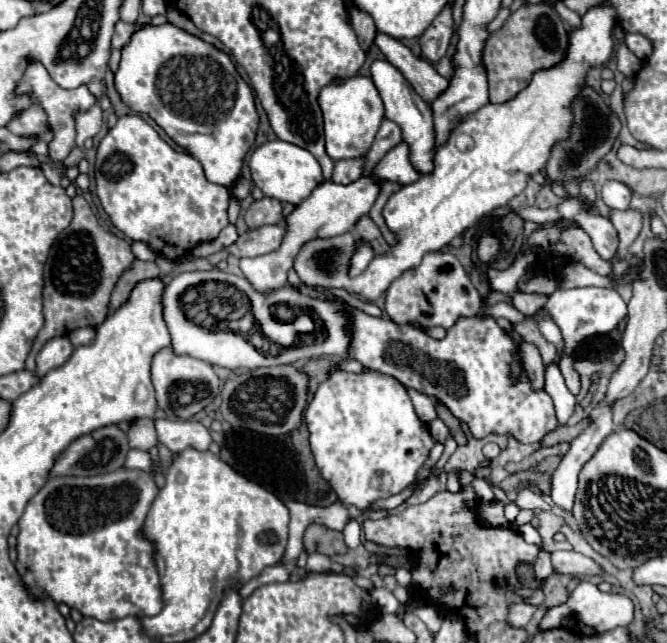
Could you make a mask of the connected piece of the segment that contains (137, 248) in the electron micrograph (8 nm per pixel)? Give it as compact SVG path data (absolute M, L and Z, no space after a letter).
M132 242L132 254L140 260L156 260L156 254L152 254L152 250L144 246L144 242Z

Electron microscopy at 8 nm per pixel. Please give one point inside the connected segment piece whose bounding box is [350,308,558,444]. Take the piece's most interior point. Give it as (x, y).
(470, 371)

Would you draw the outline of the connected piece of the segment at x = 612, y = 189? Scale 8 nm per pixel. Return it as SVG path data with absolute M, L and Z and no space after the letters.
M608 180L602 186L602 200L606 202L608 208L628 210L630 208L630 198L632 198L632 192L628 190L626 184L622 184L618 180Z

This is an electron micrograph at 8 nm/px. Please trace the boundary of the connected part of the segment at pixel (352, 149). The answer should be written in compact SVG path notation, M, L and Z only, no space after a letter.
M356 74L356 76L342 78L342 82L334 80L320 90L318 104L322 108L322 118L324 118L324 136L326 136L328 156L332 160L364 156L370 150L374 136L384 120L384 106L372 78Z

